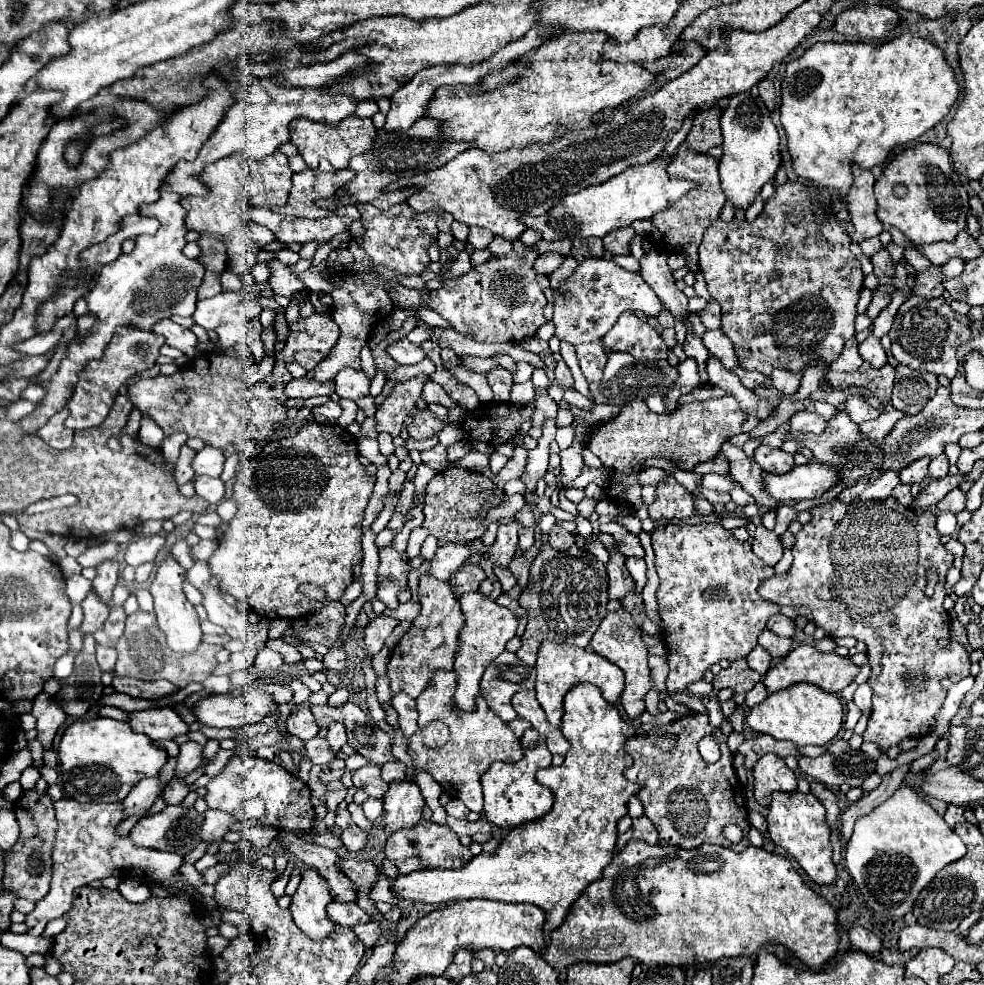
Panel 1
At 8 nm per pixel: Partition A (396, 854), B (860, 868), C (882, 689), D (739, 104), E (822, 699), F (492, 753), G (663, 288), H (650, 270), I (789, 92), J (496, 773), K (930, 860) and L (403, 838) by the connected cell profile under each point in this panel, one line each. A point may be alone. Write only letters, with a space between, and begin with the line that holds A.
A L
B K
C
D
E
F
G H
I
J

